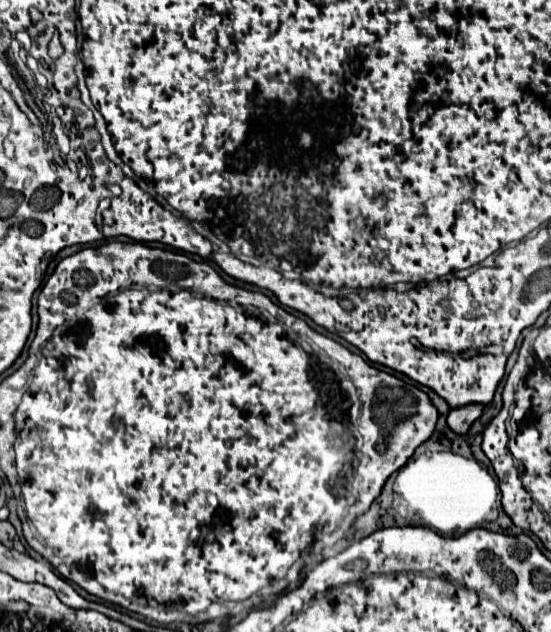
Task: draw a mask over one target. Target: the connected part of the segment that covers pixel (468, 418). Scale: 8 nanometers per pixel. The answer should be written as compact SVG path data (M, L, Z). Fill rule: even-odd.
M461 406L459 410L451 410L447 414L447 424L455 434L467 434L471 424L481 416L483 406Z

